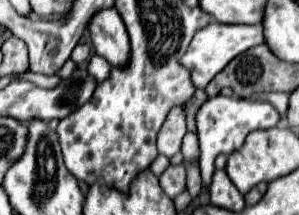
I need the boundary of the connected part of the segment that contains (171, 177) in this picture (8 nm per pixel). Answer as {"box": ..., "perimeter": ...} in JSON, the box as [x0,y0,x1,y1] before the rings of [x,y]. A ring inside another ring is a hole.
{"box":[159,166,187,198],"perimeter":[[[169,166],[163,172],[163,176],[159,178],[159,182],[161,182],[163,192],[169,198],[175,198],[175,196],[179,196],[187,188],[187,172],[185,172],[183,166]]]}

